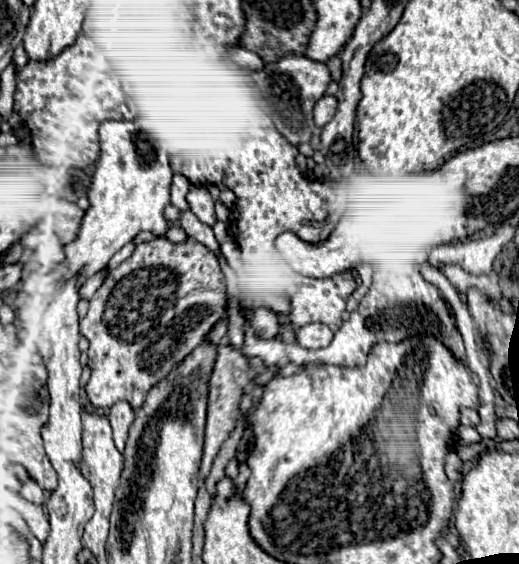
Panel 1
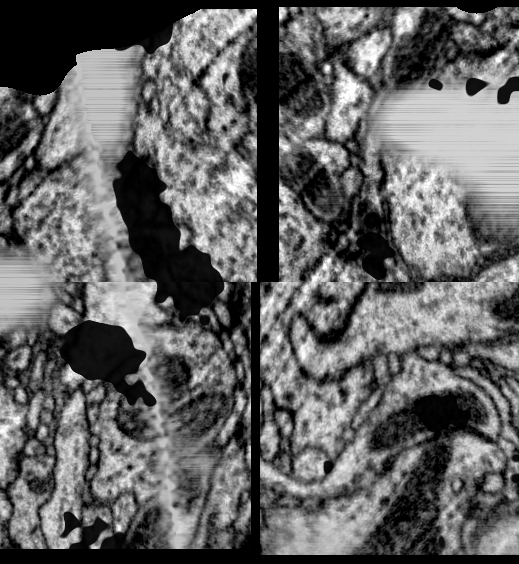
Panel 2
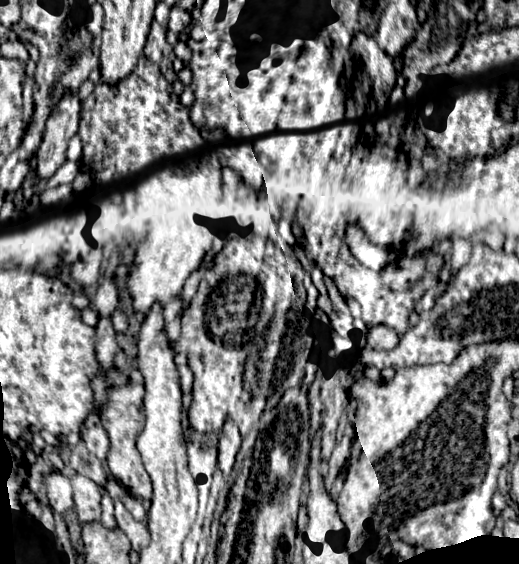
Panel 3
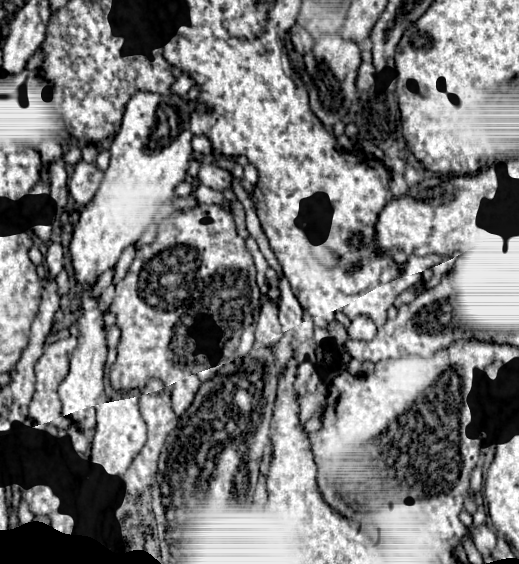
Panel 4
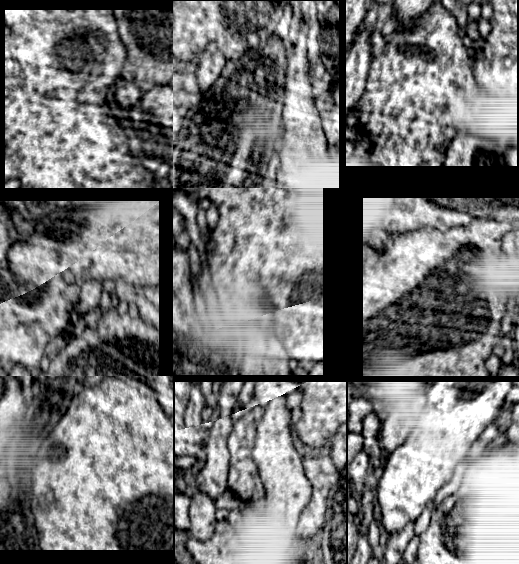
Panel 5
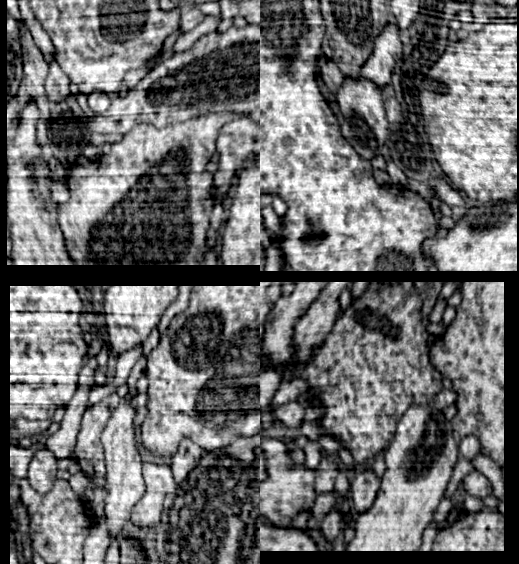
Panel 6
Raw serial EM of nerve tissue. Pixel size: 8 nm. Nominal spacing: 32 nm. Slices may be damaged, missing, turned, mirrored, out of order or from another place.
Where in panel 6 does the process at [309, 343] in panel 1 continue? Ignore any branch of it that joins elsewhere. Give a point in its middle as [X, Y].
[97, 102]

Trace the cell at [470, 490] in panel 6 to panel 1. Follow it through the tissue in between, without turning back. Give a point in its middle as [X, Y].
[201, 204]

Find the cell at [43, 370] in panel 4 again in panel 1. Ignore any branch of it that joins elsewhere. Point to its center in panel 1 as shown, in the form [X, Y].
[24, 408]

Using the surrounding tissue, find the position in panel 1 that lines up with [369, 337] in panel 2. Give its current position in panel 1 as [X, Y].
[353, 247]

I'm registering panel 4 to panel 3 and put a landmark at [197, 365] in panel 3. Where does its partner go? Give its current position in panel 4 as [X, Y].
[127, 324]

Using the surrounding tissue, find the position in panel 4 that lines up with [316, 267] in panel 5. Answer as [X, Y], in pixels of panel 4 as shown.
[360, 222]

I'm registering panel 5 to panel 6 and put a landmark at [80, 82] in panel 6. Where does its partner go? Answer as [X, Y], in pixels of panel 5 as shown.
[0, 356]

